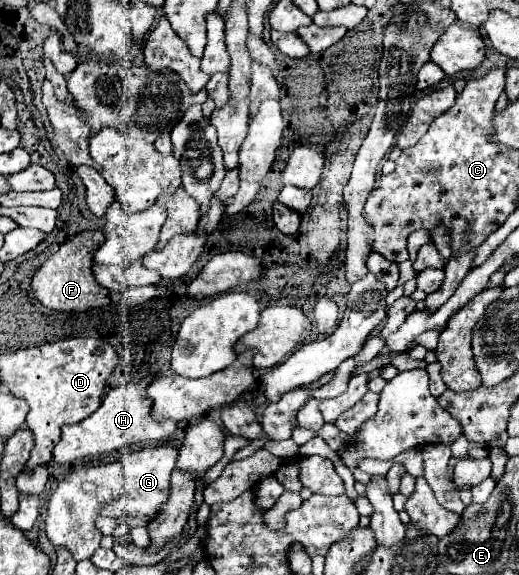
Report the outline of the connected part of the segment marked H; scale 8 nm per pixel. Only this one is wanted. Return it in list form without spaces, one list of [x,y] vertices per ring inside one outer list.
[[[123,383],[117,389],[111,389],[103,401],[101,407],[89,415],[87,419],[73,423],[73,425],[63,425],[61,429],[61,441],[53,449],[53,461],[63,465],[63,463],[73,463],[75,459],[83,457],[93,457],[101,453],[109,453],[115,449],[121,449],[125,445],[135,445],[135,443],[161,443],[167,441],[173,431],[175,423],[173,421],[153,421],[151,419],[151,399],[141,395],[143,385],[141,383]]]

